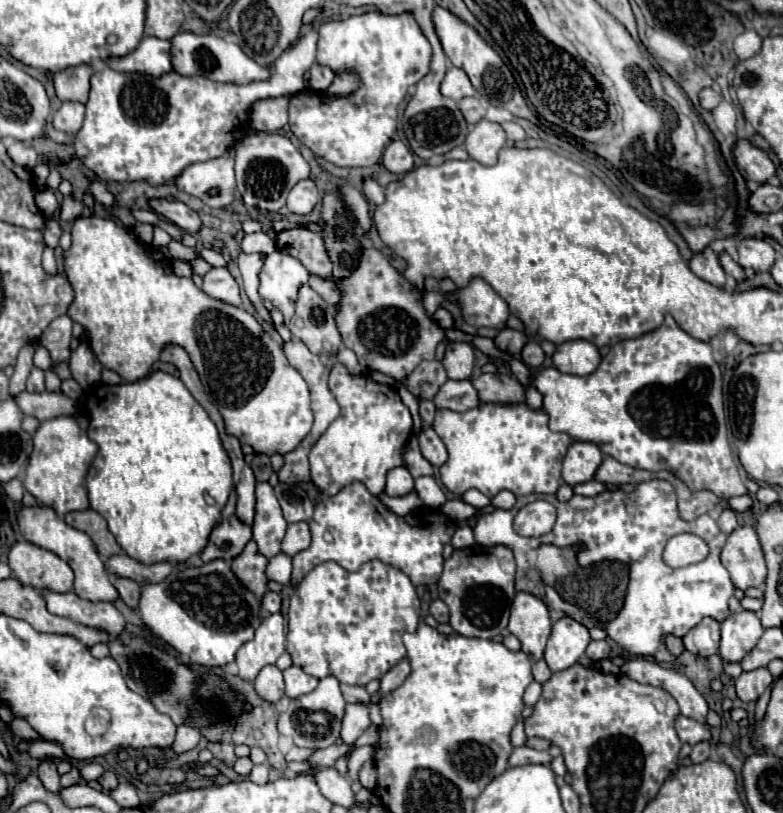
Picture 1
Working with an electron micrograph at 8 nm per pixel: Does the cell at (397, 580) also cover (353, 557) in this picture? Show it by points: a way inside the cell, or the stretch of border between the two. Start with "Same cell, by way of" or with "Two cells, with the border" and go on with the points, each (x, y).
Two cells, with the border (315, 568), (318, 564), (334, 561), (344, 570), (356, 571), (362, 567), (362, 564), (376, 559), (402, 570), (412, 580), (412, 584), (416, 586)

